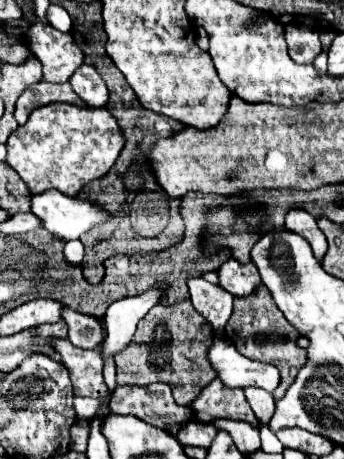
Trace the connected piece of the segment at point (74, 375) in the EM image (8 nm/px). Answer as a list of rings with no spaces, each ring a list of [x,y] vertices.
[[[50,339],[50,345],[60,353],[62,365],[70,373],[70,381],[74,387],[74,395],[78,397],[108,398],[108,402],[101,405],[94,417],[109,415],[108,404],[110,401],[109,389],[102,379],[102,357],[98,349],[84,351],[76,349],[68,339]]]

